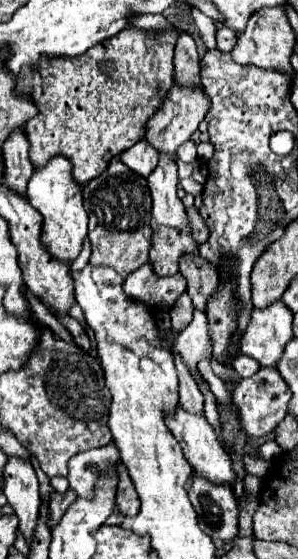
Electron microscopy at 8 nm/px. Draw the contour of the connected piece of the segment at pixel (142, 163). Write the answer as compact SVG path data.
M140 140L136 142L134 146L126 148L122 154L120 154L120 160L132 168L136 174L140 176L148 176L154 168L156 168L156 162L158 162L158 152L146 142L146 140Z

